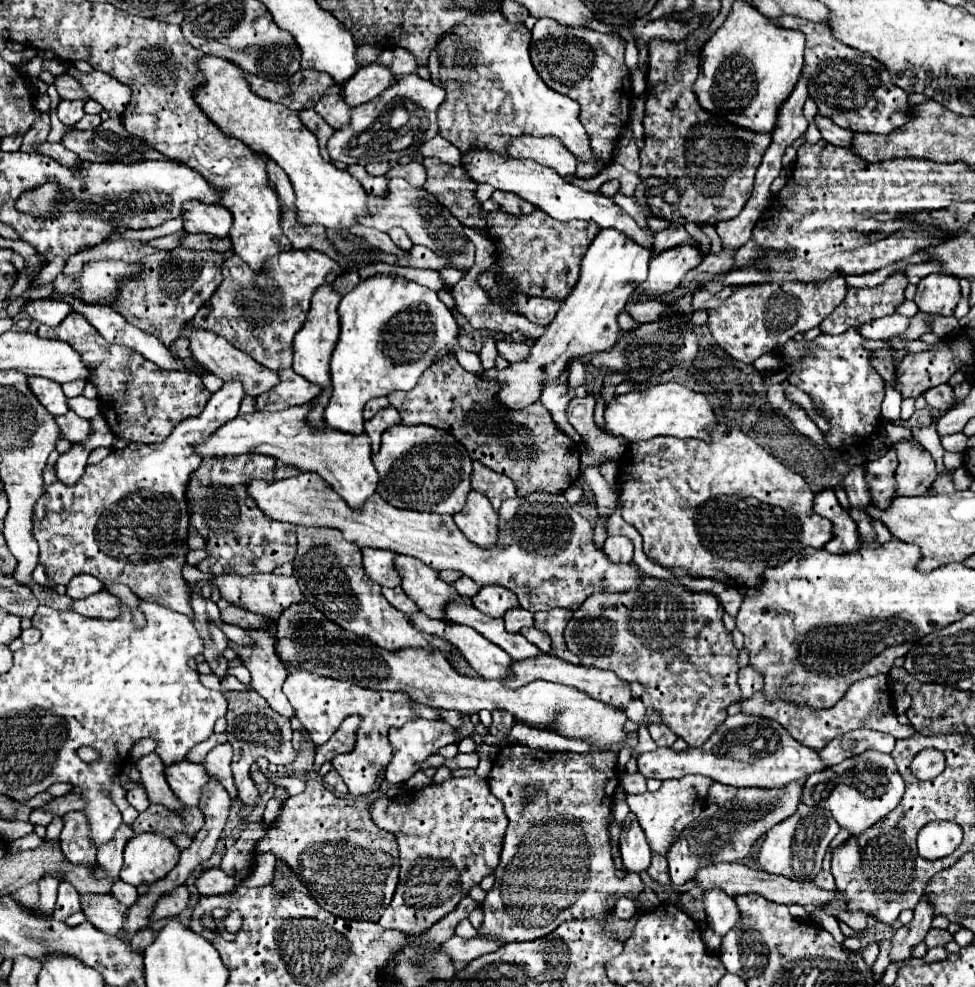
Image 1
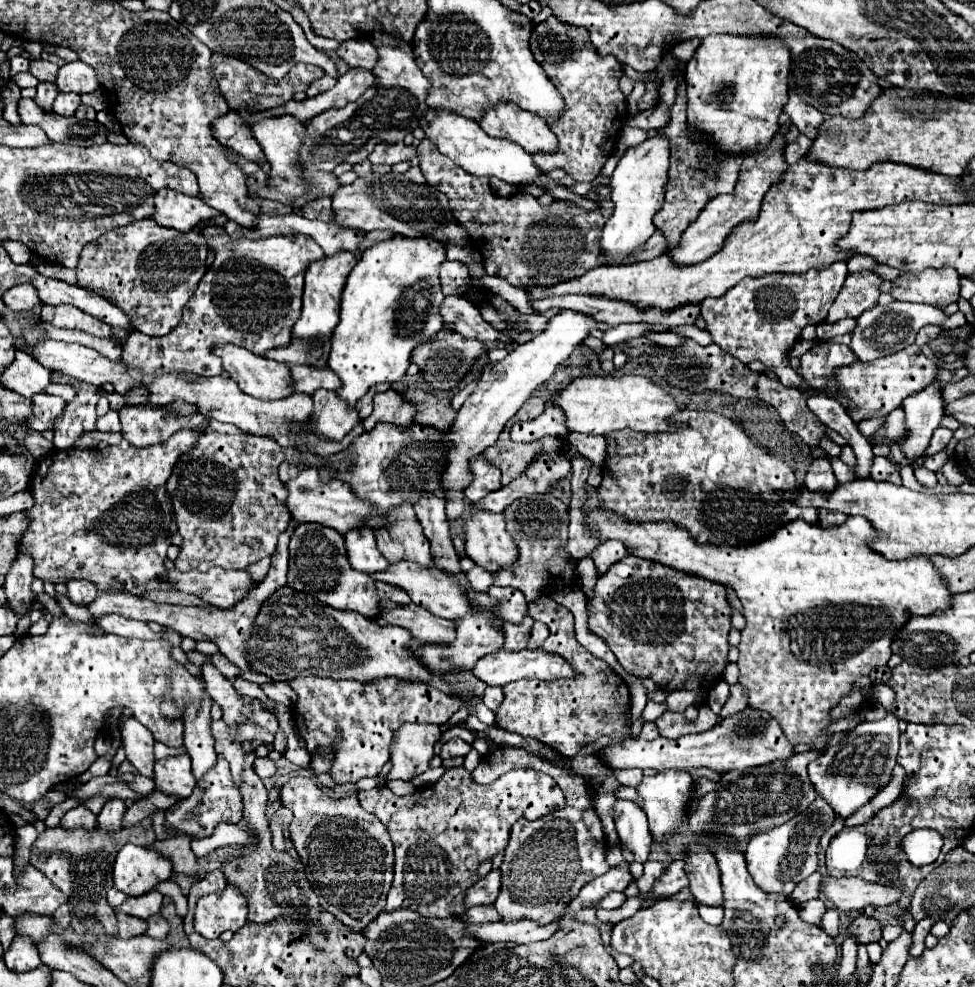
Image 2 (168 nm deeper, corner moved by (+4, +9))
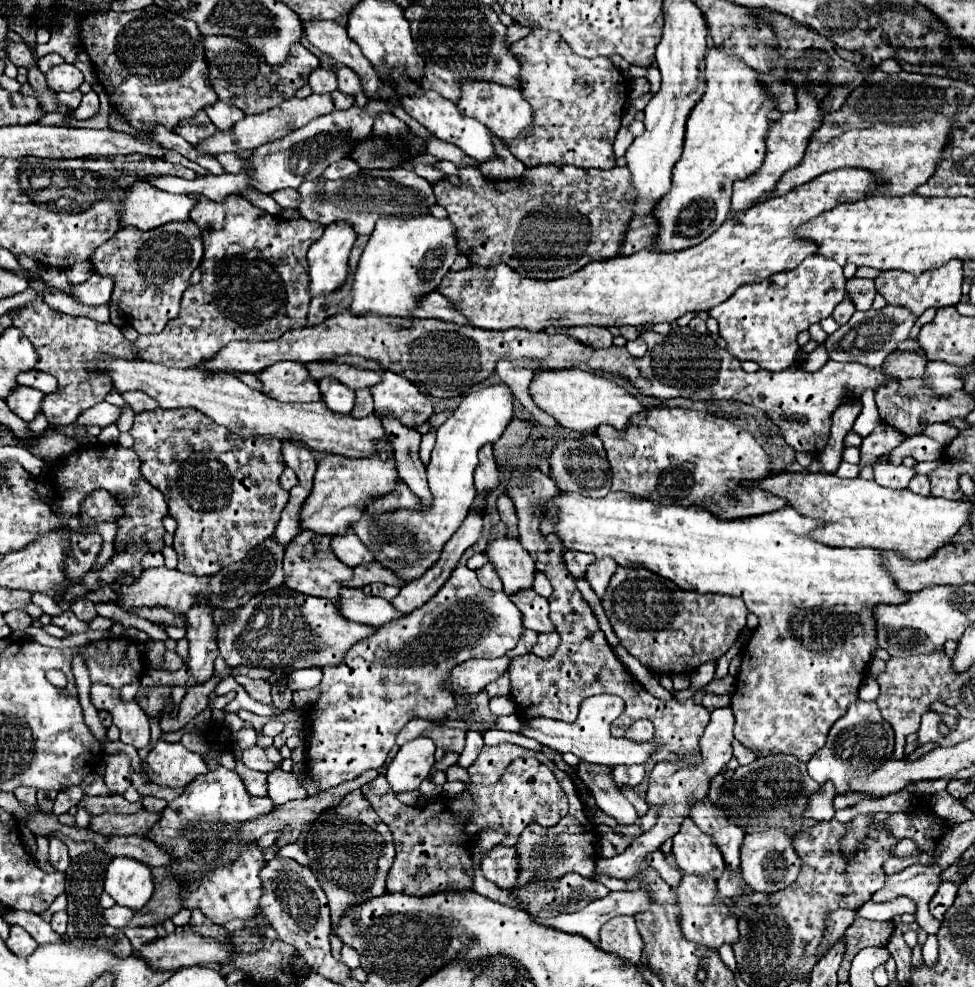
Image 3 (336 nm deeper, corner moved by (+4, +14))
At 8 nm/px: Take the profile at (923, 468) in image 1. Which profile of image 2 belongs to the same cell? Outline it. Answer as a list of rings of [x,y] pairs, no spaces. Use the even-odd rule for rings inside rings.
[[[928,385],[926,389],[922,389],[922,393],[908,397],[902,403],[902,409],[906,413],[906,437],[898,441],[898,447],[906,455],[908,463],[914,465],[928,449],[930,437],[944,417],[940,385]]]

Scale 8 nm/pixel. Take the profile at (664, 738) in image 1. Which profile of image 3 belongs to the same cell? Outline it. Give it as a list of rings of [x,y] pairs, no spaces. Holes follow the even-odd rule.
[[[636,720],[624,734],[624,738],[634,742],[646,742],[654,736],[654,726],[650,720]]]

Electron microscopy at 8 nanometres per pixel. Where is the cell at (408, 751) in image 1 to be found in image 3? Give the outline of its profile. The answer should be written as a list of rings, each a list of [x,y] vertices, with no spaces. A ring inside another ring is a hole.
[[[424,736],[404,744],[386,768],[386,780],[390,788],[396,794],[418,790],[434,764],[434,750],[434,742]]]

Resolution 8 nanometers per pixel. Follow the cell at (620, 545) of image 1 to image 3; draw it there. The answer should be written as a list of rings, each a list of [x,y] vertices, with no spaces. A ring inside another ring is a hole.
[[[602,558],[602,560],[596,560],[594,564],[590,564],[590,568],[586,572],[586,580],[590,582],[592,590],[596,592],[596,596],[600,600],[602,600],[614,572],[616,572],[616,566],[614,566],[612,558]]]

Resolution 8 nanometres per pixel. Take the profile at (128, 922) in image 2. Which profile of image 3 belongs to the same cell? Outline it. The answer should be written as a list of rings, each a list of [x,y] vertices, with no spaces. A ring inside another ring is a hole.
[[[126,928],[126,938],[132,942],[134,952],[138,952],[144,944],[158,940],[158,932],[156,928]]]

